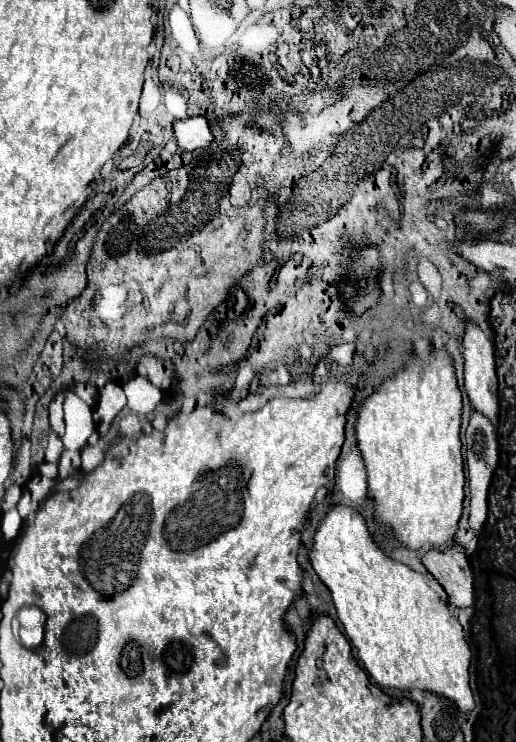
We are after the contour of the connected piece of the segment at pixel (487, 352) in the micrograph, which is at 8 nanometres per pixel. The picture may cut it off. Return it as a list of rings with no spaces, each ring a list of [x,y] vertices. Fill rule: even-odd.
[[[465,321],[463,335],[463,359],[465,359],[465,391],[469,395],[471,407],[497,425],[499,415],[499,397],[497,397],[497,363],[495,363],[495,345],[487,335],[473,323]]]

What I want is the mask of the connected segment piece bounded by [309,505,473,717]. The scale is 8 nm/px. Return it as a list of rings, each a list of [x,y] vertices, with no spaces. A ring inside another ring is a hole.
[[[337,505],[327,513],[315,533],[315,543],[309,557],[315,573],[331,591],[337,617],[343,623],[347,637],[357,647],[357,655],[373,683],[381,689],[397,689],[401,693],[409,693],[413,687],[421,689],[449,701],[461,717],[467,717],[473,709],[467,671],[471,649],[463,637],[459,621],[455,619],[455,611],[447,607],[441,585],[437,585],[429,573],[417,573],[401,563],[395,563],[391,557],[385,557],[379,545],[371,539],[365,519],[355,509],[345,505]]]

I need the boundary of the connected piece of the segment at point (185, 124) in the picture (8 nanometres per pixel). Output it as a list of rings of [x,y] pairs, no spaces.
[[[187,117],[173,123],[173,137],[181,151],[195,151],[211,143],[211,131],[205,117]]]

